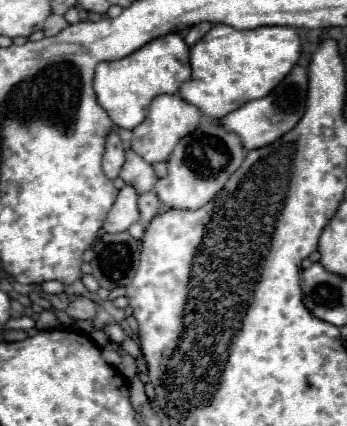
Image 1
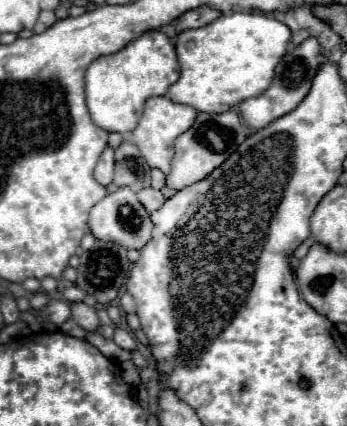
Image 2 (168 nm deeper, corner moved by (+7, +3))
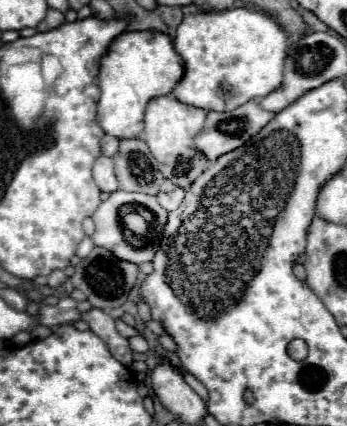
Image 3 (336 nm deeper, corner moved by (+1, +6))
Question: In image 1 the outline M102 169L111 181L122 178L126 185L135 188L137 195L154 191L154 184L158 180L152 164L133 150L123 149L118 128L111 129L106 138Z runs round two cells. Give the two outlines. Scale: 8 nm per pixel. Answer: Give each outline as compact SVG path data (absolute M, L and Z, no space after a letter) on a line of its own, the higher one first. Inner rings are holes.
M118 128L111 129L106 138L105 151L102 158L102 169L111 181L119 177L121 167L125 162L126 151L123 149Z
M131 149L126 151L125 162L121 167L119 177L125 181L126 185L135 188L137 195L154 191L154 184L158 180L152 164L147 163Z

